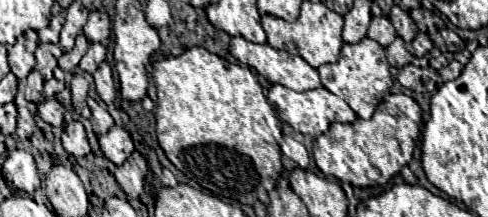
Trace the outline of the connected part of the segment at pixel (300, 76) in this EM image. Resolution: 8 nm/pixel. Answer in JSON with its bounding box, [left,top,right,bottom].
[231,37,321,91]

